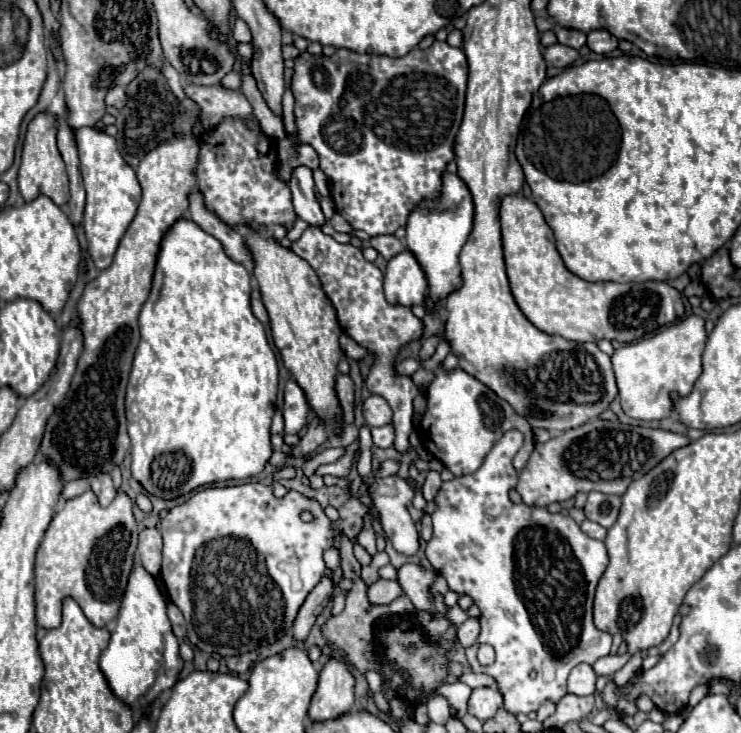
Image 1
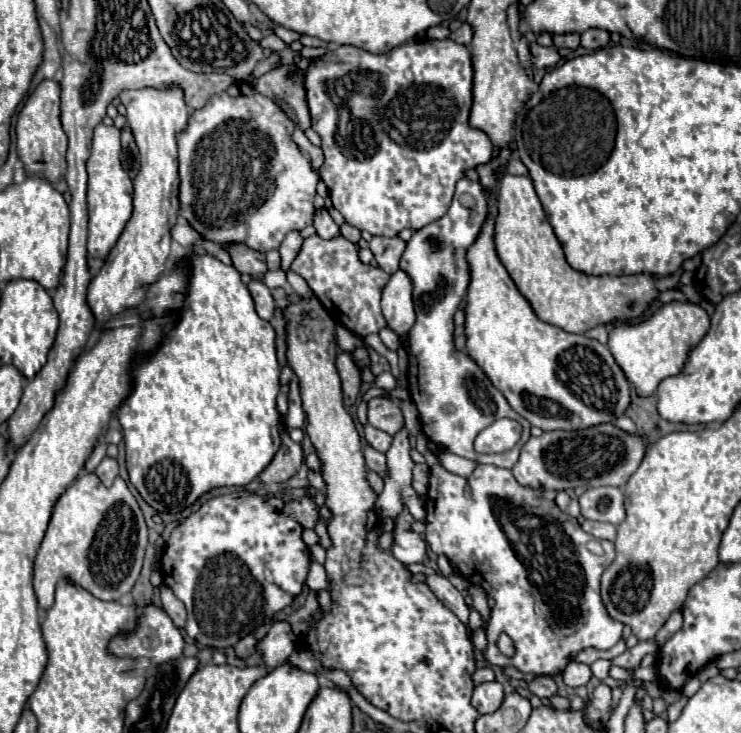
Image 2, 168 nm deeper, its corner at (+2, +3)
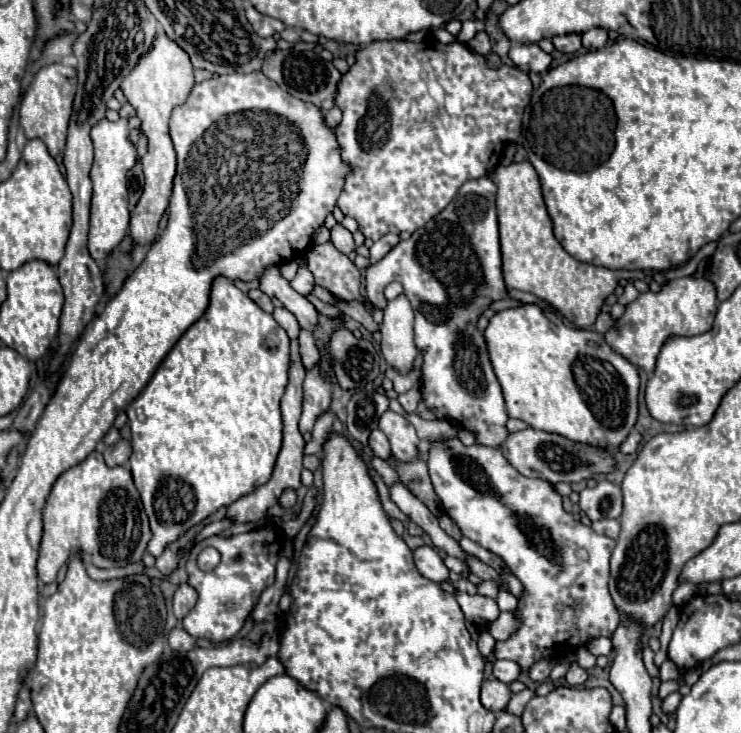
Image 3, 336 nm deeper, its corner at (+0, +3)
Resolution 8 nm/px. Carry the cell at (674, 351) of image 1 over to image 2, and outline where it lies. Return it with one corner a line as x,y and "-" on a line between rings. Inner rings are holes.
670,302
642,322
618,324
608,334
608,348
636,394
646,398
656,394
656,386
664,378
676,376
680,374
680,370
684,370
688,352
704,338
708,326
710,318
700,306
692,302

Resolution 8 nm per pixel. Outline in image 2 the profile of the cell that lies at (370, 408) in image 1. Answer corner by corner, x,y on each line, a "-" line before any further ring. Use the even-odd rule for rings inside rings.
372,398
368,402
368,424
394,436
404,426
402,410
388,398

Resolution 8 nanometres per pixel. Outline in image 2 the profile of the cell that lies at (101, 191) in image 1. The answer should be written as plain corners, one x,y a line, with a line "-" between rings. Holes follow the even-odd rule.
98,124
92,136
88,170
88,258
106,258
132,214
132,180
120,162
120,130

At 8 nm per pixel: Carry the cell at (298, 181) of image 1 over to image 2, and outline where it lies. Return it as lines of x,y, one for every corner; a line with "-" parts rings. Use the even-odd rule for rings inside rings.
316,210
314,212
314,228
316,228
316,234
320,238
334,238
340,234
340,230
334,224
334,220
330,218
328,210

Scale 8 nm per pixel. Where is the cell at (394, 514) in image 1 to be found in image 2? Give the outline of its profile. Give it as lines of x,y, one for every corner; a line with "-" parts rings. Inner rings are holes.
396,524
394,528
394,542
390,552
402,564
422,564
428,558
424,538
418,532
414,532
410,526
402,524

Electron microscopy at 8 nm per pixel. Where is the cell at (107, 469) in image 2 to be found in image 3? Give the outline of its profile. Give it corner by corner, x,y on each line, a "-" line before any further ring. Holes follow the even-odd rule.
120,438
114,446
106,446
104,448
104,460
106,460
108,466
122,466
122,464
128,462
130,450
132,450
130,440

